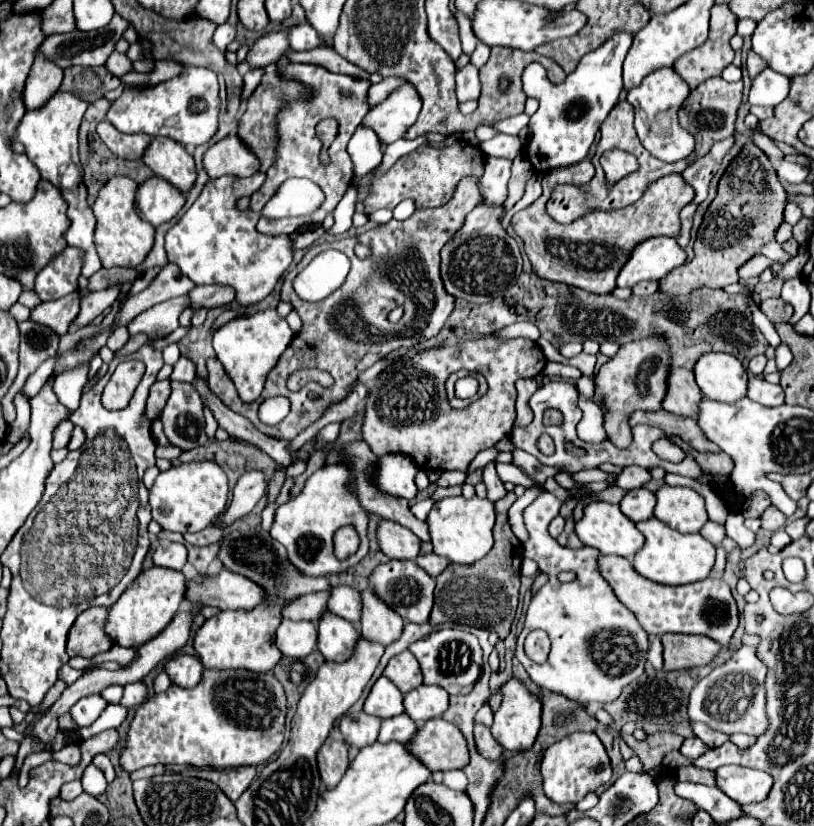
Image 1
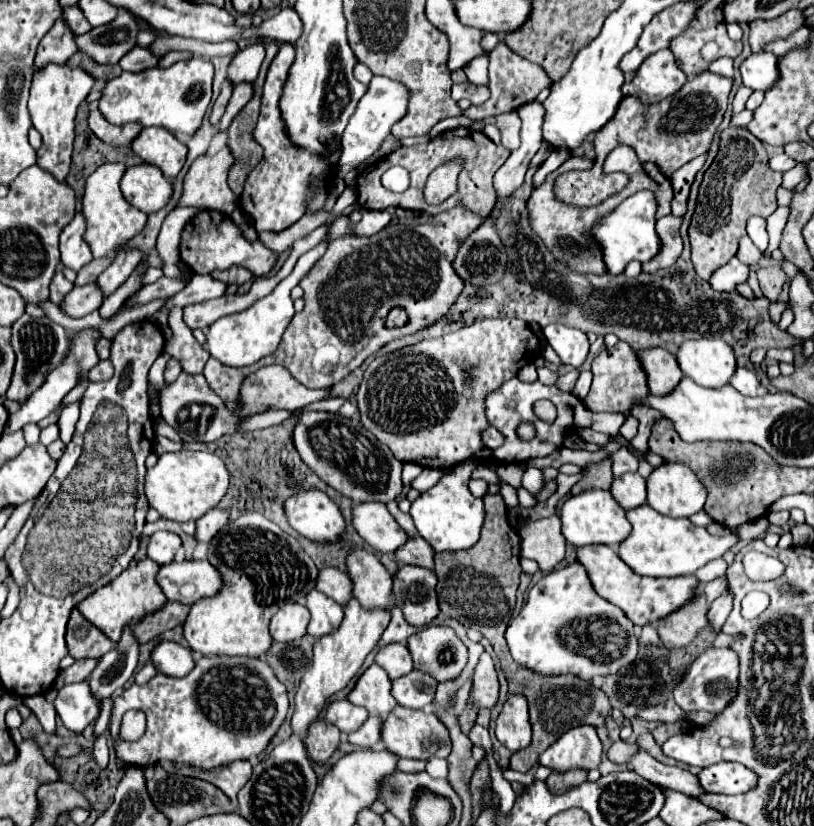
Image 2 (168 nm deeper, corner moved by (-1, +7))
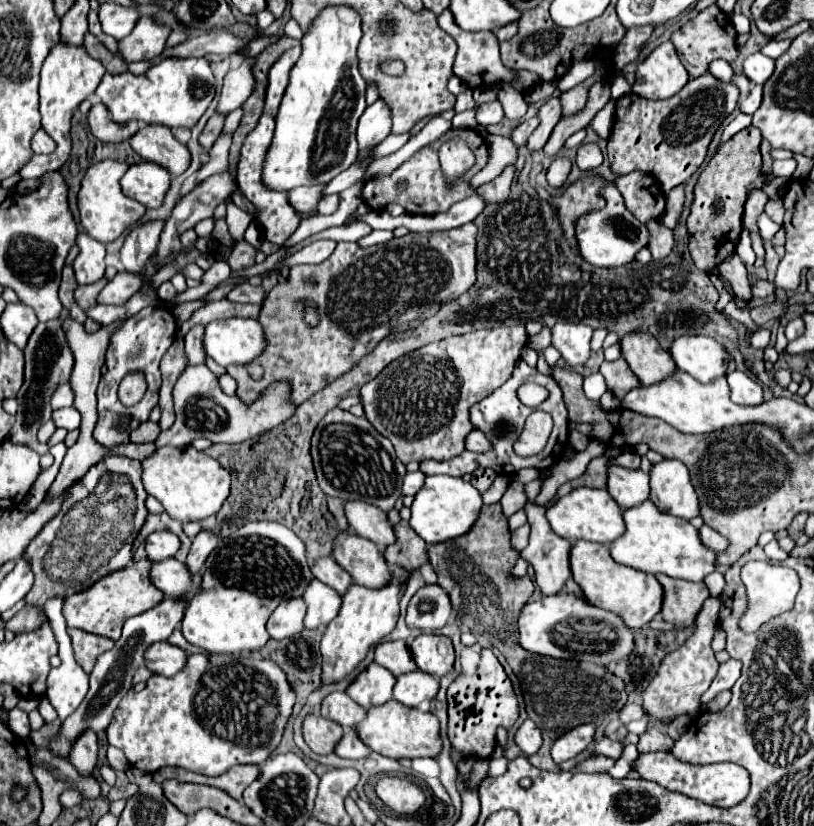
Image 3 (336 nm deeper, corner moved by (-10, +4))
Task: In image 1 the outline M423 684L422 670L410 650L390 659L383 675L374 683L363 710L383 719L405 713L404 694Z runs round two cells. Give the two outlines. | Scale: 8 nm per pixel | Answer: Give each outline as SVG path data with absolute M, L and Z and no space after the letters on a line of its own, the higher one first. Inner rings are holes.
M410 650L392 657L386 665L383 674L400 689L402 694L406 694L423 684L420 664Z
M384 674L371 689L363 706L365 713L380 717L382 720L405 713L404 694Z

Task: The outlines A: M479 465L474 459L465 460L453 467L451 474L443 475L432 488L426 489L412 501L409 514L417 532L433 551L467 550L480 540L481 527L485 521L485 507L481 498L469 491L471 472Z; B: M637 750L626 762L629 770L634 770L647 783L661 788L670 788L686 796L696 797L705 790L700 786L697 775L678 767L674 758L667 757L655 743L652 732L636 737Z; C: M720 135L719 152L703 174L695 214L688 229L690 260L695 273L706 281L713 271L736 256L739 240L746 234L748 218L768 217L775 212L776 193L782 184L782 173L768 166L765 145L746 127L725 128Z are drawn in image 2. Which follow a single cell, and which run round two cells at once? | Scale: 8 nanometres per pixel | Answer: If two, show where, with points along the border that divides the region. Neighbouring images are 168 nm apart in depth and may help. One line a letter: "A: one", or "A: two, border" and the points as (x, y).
A: one
B: two, border (638, 747), (642, 746), (656, 759), (665, 764), (675, 763)
C: one

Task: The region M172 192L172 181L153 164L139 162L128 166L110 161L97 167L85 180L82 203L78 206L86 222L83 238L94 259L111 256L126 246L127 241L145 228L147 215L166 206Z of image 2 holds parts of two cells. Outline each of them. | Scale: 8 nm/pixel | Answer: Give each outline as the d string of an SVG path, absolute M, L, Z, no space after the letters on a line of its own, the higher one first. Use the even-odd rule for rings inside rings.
M108 162L97 167L85 180L82 203L78 210L82 212L86 222L83 238L93 253L94 259L104 258L115 254L119 248L126 246L126 242L141 233L147 223L147 215L131 206L120 190L120 181L126 163Z
M147 162L127 167L121 177L120 190L131 206L145 214L152 214L166 206L173 192L172 181L160 168Z

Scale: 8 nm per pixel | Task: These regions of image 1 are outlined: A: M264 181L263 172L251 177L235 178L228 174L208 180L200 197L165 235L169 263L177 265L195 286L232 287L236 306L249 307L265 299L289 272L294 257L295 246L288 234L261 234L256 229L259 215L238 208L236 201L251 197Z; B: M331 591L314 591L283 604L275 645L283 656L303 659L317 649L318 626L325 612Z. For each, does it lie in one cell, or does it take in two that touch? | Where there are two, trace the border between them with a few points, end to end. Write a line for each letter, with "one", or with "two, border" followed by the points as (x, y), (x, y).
A: one
B: two, border (282, 619), (310, 620), (314, 623)

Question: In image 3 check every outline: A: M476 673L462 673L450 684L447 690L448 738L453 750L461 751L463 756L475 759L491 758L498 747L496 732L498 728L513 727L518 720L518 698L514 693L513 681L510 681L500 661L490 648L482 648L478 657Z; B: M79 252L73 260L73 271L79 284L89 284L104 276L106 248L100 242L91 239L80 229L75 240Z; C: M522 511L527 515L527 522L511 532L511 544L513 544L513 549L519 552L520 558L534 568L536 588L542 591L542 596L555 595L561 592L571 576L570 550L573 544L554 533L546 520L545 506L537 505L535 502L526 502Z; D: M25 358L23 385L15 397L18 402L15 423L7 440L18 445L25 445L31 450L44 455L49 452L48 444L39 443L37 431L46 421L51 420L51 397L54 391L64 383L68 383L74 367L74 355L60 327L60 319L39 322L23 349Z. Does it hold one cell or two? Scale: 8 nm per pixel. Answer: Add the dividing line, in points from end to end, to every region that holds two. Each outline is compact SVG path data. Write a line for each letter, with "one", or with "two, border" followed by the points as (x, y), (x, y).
A: one
B: one
C: two, border (527, 521), (530, 526), (530, 532), (528, 541), (521, 552)
D: one

